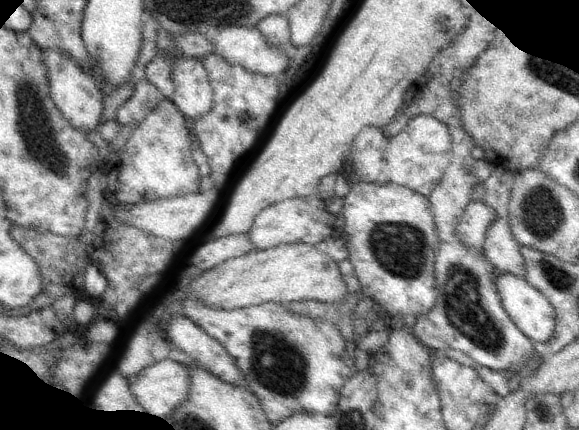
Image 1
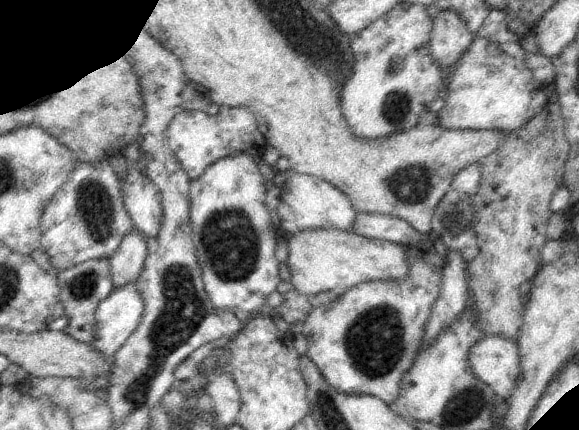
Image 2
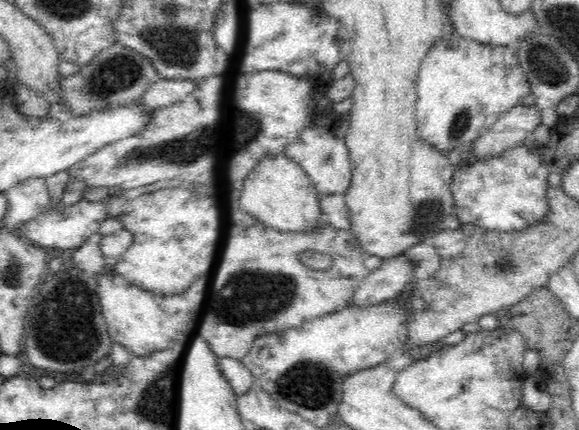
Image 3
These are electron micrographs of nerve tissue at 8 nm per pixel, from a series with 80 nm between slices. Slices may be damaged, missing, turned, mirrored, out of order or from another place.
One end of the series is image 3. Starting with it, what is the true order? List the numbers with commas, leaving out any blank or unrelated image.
3, 2, 1

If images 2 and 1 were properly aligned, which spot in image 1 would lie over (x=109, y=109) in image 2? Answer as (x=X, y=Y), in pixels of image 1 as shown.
(x=507, y=111)

